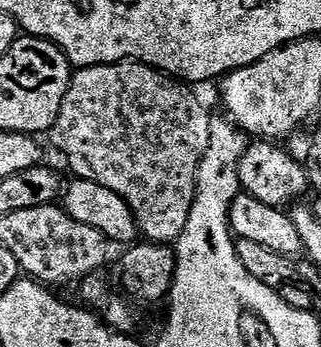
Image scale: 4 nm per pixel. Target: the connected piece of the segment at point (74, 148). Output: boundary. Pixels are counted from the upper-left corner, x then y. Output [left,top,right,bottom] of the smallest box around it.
[51,62,211,245]

